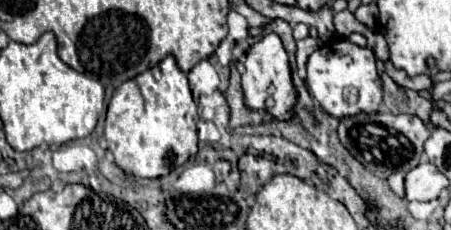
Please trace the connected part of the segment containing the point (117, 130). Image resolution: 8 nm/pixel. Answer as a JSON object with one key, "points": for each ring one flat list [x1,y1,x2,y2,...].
{"points":[[174,56,164,58,158,66,138,74,132,80,126,80,112,96,108,104,108,114,104,122,104,136,108,140,108,150,114,156,118,168,136,178,158,178,170,174,174,168,188,162,190,156,198,152,198,108,192,100,186,74,178,68]]}

